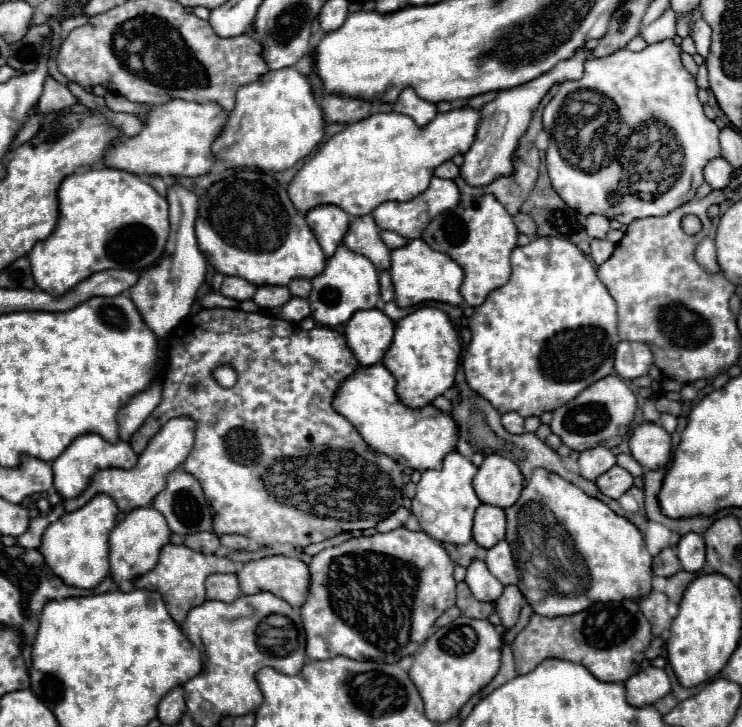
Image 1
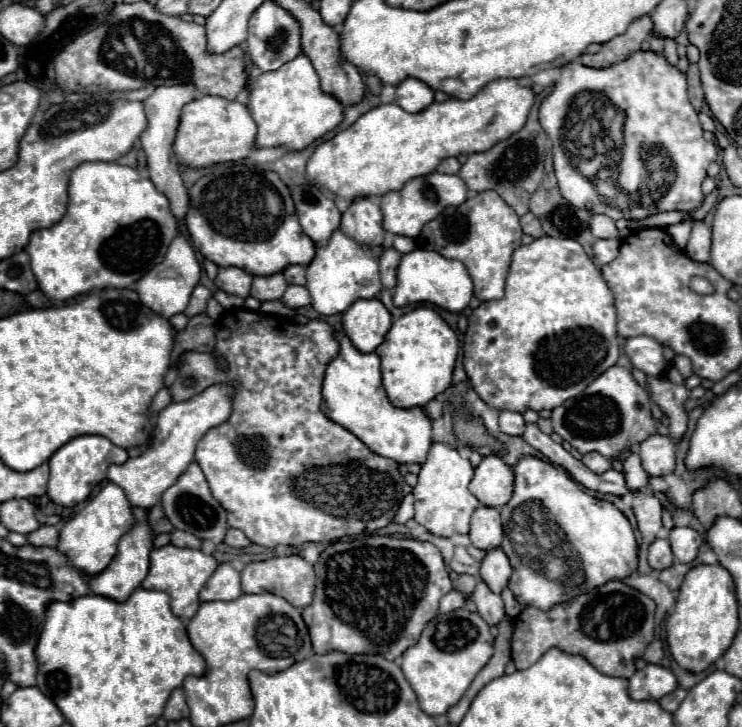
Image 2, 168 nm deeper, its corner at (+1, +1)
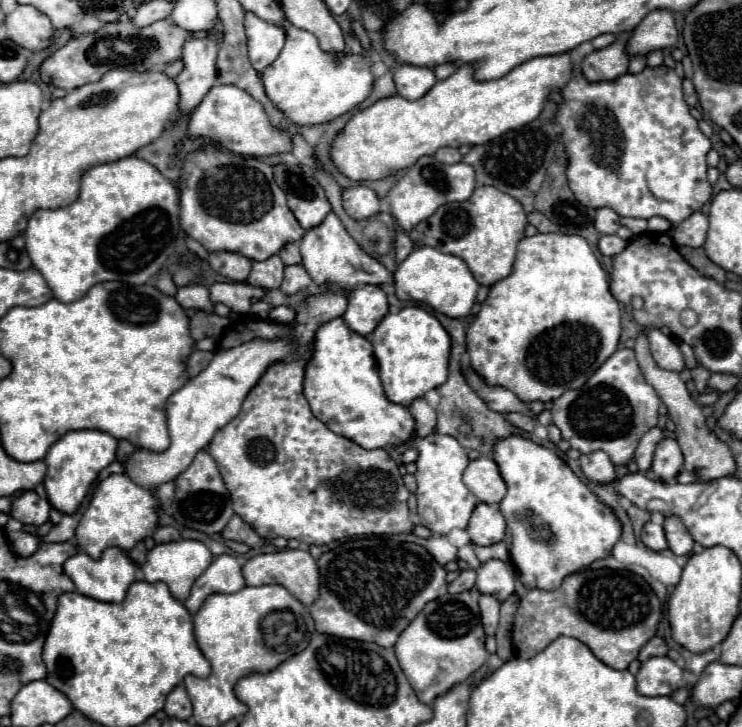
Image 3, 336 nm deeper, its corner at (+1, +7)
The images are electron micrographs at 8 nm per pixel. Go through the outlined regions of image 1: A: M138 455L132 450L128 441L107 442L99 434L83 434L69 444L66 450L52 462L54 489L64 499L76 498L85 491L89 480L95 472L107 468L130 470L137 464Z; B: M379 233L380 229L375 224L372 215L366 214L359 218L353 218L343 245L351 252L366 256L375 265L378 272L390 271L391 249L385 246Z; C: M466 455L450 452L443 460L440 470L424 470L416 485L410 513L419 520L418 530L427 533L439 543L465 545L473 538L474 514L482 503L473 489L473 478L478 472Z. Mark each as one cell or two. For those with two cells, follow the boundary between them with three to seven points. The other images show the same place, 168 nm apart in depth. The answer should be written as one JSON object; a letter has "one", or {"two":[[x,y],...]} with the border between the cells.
{"A":"one","B":"one","C":"one"}

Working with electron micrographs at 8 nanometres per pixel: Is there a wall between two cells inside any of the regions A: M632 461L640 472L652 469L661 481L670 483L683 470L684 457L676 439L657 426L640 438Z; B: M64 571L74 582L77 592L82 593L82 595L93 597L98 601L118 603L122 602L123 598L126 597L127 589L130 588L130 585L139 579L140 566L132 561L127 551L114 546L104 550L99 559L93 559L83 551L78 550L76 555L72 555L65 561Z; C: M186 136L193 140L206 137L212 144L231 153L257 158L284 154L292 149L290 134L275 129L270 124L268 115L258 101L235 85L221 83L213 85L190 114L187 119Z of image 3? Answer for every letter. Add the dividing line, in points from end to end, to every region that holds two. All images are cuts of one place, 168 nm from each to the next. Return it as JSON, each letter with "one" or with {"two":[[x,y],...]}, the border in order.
{"A":{"two":[[666,435],[653,450],[651,468]]},"B":"one","C":"one"}

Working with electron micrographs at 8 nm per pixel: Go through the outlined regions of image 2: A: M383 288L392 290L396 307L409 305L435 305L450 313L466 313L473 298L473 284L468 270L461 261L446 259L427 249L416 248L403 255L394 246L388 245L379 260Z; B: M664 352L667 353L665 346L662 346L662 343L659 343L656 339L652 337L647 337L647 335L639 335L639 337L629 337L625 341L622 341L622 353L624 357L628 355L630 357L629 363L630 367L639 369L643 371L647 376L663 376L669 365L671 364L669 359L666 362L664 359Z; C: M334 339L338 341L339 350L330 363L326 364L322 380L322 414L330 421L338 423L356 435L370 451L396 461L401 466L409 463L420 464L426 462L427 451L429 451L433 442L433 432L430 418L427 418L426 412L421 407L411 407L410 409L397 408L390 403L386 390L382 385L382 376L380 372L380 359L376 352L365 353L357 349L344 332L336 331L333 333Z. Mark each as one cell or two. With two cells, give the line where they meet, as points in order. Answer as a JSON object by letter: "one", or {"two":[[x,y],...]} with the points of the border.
{"A":{"two":[[403,255],[397,267],[394,287],[391,289]]},"B":"one","C":"one"}

